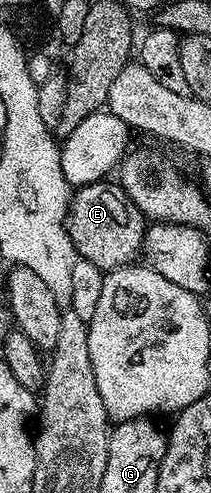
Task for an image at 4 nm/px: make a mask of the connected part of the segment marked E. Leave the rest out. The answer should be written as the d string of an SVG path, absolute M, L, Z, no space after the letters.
M104 179L80 185L72 192L71 205L67 209L67 234L82 260L91 261L104 271L119 271L140 256L148 222L123 186L109 182Z

